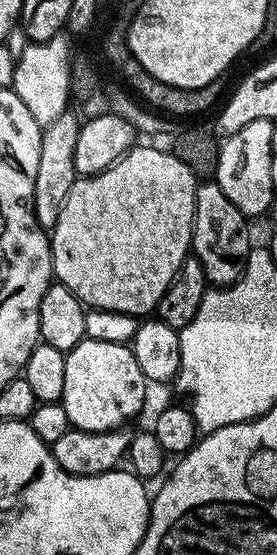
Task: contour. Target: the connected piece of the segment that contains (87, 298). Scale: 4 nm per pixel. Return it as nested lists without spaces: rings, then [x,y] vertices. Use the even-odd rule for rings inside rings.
[[[136,146],[130,152],[126,152],[117,163],[112,164],[104,172],[96,176],[84,176],[76,179],[75,185],[69,190],[69,198],[65,198],[65,206],[61,210],[61,218],[57,218],[57,226],[50,229],[49,239],[51,242],[51,271],[54,279],[64,284],[77,298],[88,308],[100,308],[101,310],[117,310],[121,314],[129,314],[136,318],[146,317],[154,313],[159,307],[165,290],[173,282],[177,270],[188,259],[191,252],[191,227],[195,217],[195,185],[197,177],[194,172],[177,158],[174,151],[163,148],[142,148]]]

